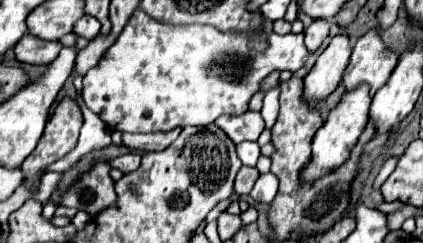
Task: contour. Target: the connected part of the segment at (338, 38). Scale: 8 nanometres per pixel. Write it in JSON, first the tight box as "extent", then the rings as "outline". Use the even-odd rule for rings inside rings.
{"extent":[304,34,350,102],"outline":[[[336,34],[328,48],[318,56],[314,68],[304,78],[304,98],[306,102],[318,102],[332,94],[342,80],[342,74],[350,60],[350,40],[348,34]]]}

